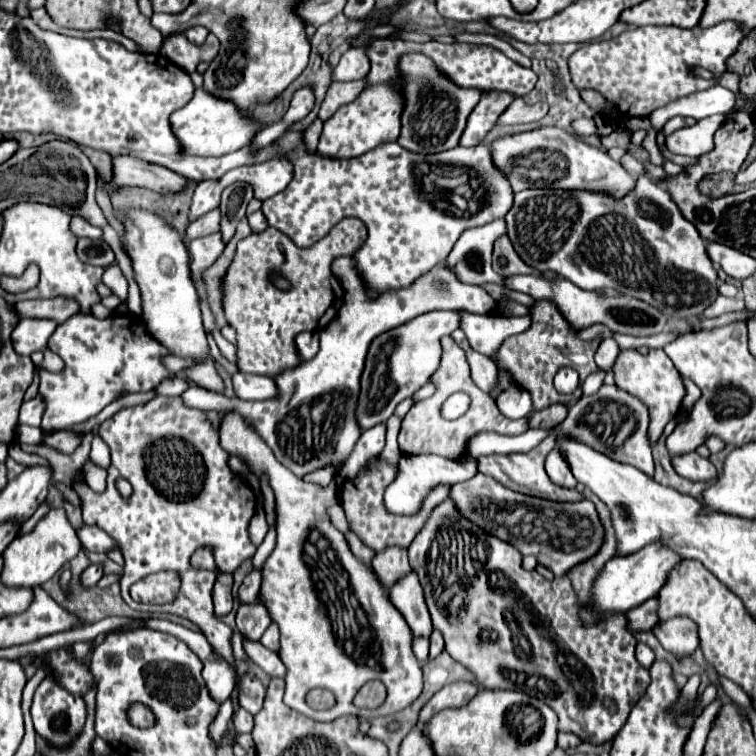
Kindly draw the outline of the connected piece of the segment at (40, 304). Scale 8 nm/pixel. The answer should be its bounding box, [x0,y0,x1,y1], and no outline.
[13,297,79,323]

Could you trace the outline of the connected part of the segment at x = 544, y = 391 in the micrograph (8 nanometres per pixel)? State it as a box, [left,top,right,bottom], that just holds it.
[491,299,599,411]

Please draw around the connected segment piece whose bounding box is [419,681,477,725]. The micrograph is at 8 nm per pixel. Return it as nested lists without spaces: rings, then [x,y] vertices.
[[[451,683],[445,685],[441,691],[437,691],[419,711],[419,723],[427,723],[429,717],[433,717],[435,713],[439,713],[441,709],[449,709],[449,707],[461,707],[467,705],[471,701],[471,697],[477,693],[477,685],[473,683]]]

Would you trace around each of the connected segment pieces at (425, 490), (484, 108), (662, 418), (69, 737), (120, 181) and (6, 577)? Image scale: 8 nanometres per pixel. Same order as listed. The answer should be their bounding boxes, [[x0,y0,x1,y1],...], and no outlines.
[[385,455,477,515],[461,93,513,145],[615,349,685,447],[31,677,87,749],[113,155,187,193],[1,509,81,587]]

